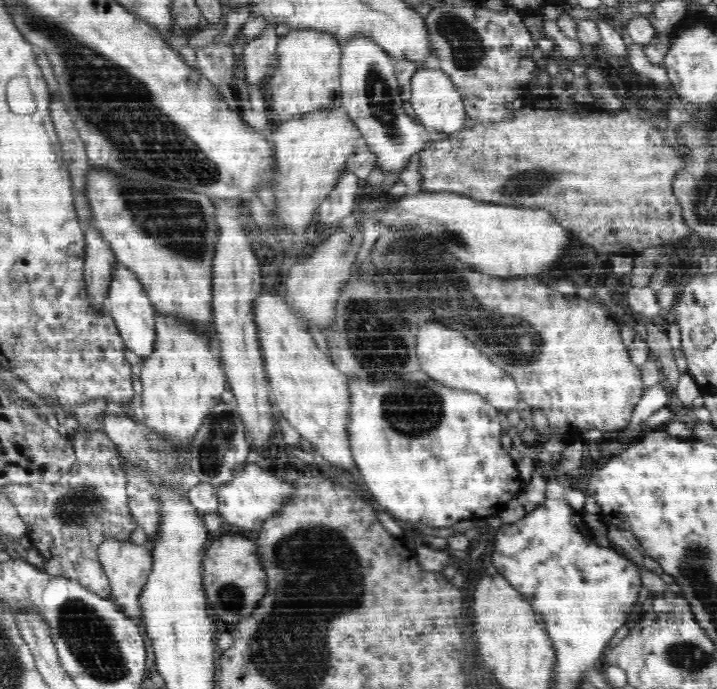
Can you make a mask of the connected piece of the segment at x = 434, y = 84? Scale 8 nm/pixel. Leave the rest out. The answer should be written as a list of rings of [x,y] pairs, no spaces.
[[[419,69],[412,77],[410,92],[412,108],[425,128],[450,135],[470,123],[461,95],[446,73],[437,69]]]

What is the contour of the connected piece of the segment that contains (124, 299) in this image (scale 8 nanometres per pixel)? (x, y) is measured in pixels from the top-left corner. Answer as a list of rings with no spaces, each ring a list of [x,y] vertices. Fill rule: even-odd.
[[[120,263],[115,266],[115,271],[112,273],[112,282],[108,289],[107,300],[104,302],[104,310],[107,310],[113,318],[125,347],[130,352],[138,354],[143,362],[155,347],[156,312],[136,274]]]

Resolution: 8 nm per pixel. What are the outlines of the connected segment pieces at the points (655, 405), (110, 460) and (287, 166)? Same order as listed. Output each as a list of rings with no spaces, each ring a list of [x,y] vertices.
[[[658,383],[652,386],[647,386],[644,389],[643,395],[638,401],[638,406],[634,408],[634,416],[632,422],[628,424],[626,432],[619,432],[619,434],[642,434],[642,425],[656,410],[660,408],[670,407],[671,403],[668,401],[668,390],[665,383]]]
[[[82,430],[74,434],[73,448],[75,449],[75,461],[72,468],[64,472],[58,484],[36,484],[36,486],[6,486],[8,500],[16,506],[20,519],[27,527],[26,539],[28,545],[38,549],[45,560],[44,571],[54,577],[72,578],[80,582],[84,588],[90,588],[98,596],[106,600],[111,599],[109,579],[104,568],[100,565],[99,548],[107,540],[130,542],[138,523],[131,514],[129,508],[129,496],[127,493],[128,479],[123,469],[123,460],[119,455],[118,444],[111,440],[104,432],[88,432]]]
[[[343,108],[327,111],[310,111],[307,115],[292,117],[282,121],[281,124],[269,136],[273,150],[273,176],[270,182],[273,198],[273,210],[270,212],[274,235],[283,234],[284,230],[290,230],[288,234],[303,234],[304,228],[310,224],[313,216],[317,216],[318,208],[323,200],[334,190],[336,182],[345,174],[348,162],[358,152],[356,140],[360,140],[360,131],[350,120]]]

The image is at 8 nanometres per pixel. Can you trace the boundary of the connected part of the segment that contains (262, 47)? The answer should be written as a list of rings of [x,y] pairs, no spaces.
[[[268,24],[268,27],[260,36],[252,41],[246,42],[242,52],[242,61],[245,66],[244,81],[250,88],[261,86],[265,74],[268,73],[270,65],[275,63],[278,36],[276,35],[276,24]]]

